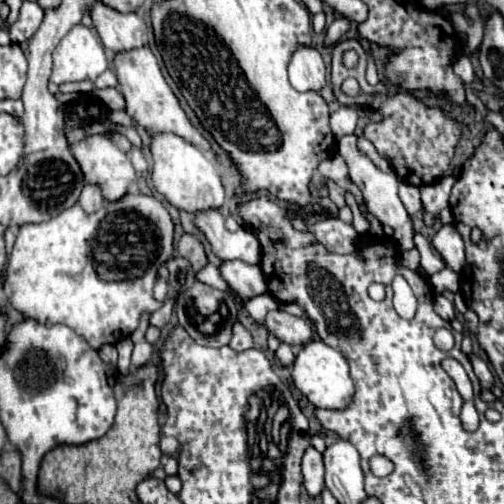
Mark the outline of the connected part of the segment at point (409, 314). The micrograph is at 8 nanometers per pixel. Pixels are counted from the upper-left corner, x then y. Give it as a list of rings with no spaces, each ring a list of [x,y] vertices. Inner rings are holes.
[[[396,275],[392,282],[393,306],[397,314],[404,319],[412,319],[417,310],[417,298],[401,275]]]

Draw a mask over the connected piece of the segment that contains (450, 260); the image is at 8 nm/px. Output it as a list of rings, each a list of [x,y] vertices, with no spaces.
[[[443,225],[435,237],[433,247],[439,251],[439,255],[445,259],[445,265],[453,269],[455,273],[461,273],[465,269],[465,247],[459,231],[453,225]]]

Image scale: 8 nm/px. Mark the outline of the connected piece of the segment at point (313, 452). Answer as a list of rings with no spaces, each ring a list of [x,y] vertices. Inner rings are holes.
[[[309,447],[303,455],[303,485],[309,495],[319,495],[323,489],[323,457],[315,447]]]

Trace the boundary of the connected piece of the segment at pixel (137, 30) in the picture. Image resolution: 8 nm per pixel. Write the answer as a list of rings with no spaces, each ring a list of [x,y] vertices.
[[[99,1],[91,5],[91,19],[105,49],[121,53],[141,49],[149,43],[149,27],[137,13],[119,13]]]

